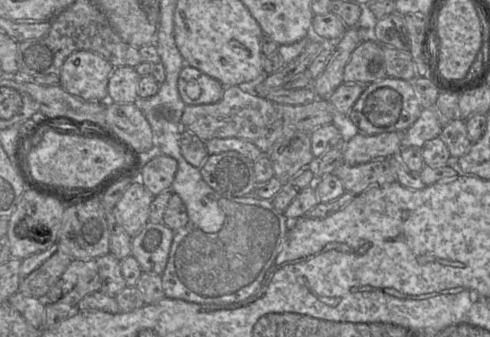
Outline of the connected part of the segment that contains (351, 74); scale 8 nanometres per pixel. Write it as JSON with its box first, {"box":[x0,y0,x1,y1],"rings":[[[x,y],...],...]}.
{"box":[343,40,387,85],"rings":[[[373,40],[361,42],[344,68],[343,83],[368,85],[387,77],[382,46]]]}

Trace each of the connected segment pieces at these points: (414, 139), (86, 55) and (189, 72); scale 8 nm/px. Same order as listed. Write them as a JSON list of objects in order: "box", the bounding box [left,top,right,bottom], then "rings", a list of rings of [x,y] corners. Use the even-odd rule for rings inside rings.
[{"box":[402,108,443,148],"rings":[[[434,108],[422,109],[419,118],[403,133],[402,148],[423,147],[428,141],[440,136],[443,128]]]},{"box":[59,50,114,102],"rings":[[[89,50],[72,52],[59,73],[59,85],[68,93],[88,102],[106,102],[108,80],[114,66]]]},{"box":[178,64,224,105],"rings":[[[188,64],[180,71],[178,90],[186,105],[217,103],[224,89],[219,81]]]}]

